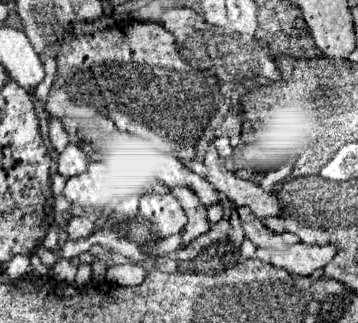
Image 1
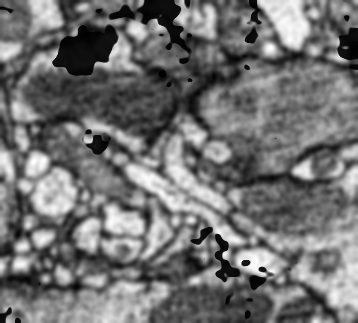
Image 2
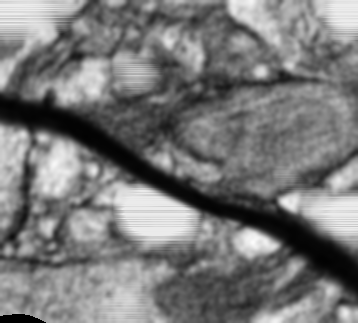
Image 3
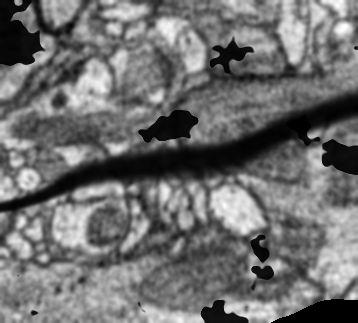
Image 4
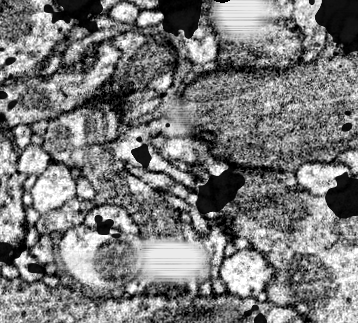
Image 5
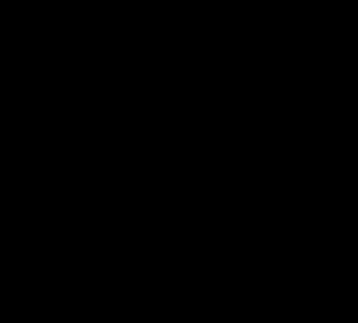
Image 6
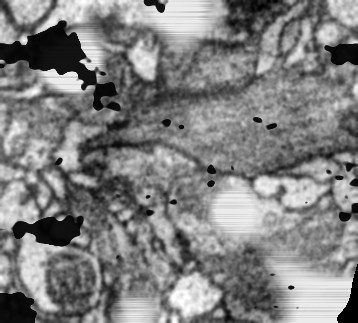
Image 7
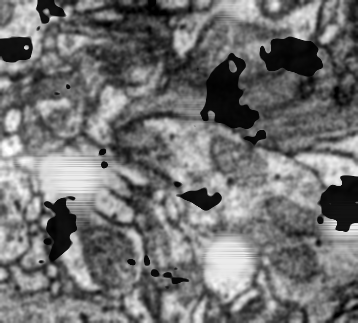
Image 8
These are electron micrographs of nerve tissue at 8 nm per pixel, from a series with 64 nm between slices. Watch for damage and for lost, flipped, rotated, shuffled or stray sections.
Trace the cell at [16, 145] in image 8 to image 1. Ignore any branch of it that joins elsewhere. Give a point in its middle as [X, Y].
[73, 161]

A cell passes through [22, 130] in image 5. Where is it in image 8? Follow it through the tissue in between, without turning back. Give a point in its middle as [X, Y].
[12, 116]

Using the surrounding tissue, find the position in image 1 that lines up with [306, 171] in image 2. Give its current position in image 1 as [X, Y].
[338, 170]

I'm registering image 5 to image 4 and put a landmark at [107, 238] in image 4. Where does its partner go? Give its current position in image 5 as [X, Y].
[121, 268]

